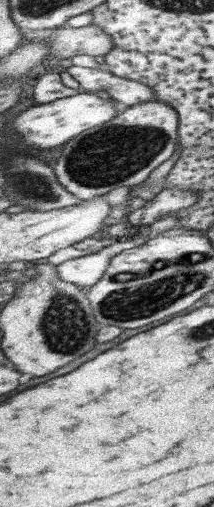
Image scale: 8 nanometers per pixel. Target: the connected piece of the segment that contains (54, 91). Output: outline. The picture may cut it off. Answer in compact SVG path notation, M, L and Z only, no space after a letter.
M41 71L38 74L30 91L30 95L34 98L38 105L52 103L60 98L75 96L81 92L80 88L68 88L61 82L59 72Z

